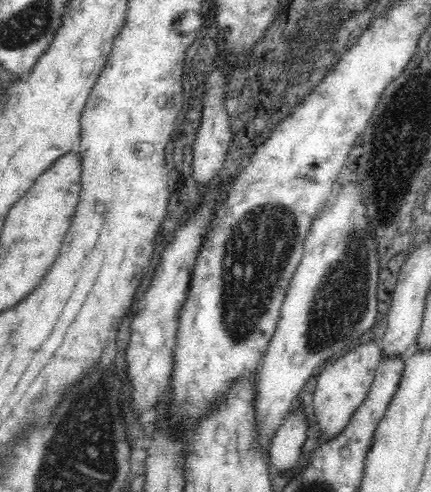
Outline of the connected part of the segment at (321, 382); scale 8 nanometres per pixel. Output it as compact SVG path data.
M359 340L356 347L349 350L333 363L326 363L317 375L314 389L314 421L321 431L335 437L351 421L352 414L366 398L373 383L376 369L381 360L381 351L375 340Z

